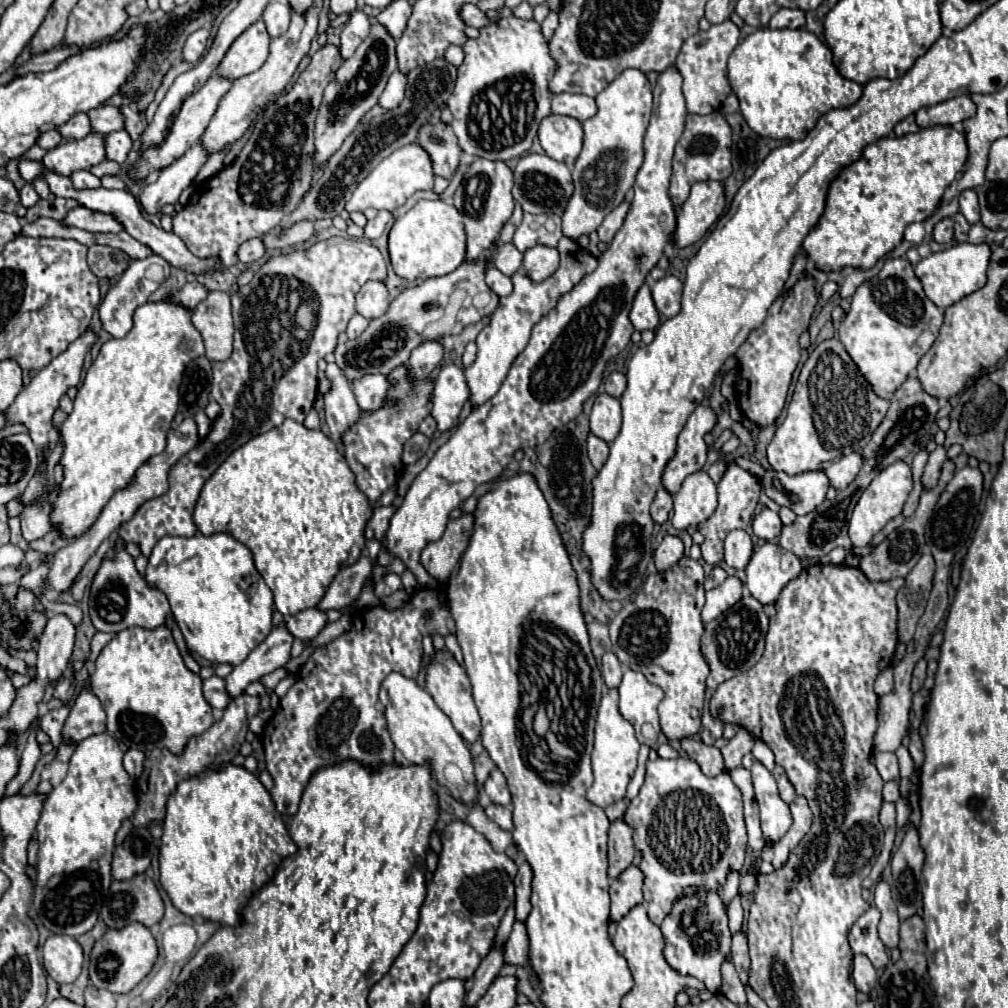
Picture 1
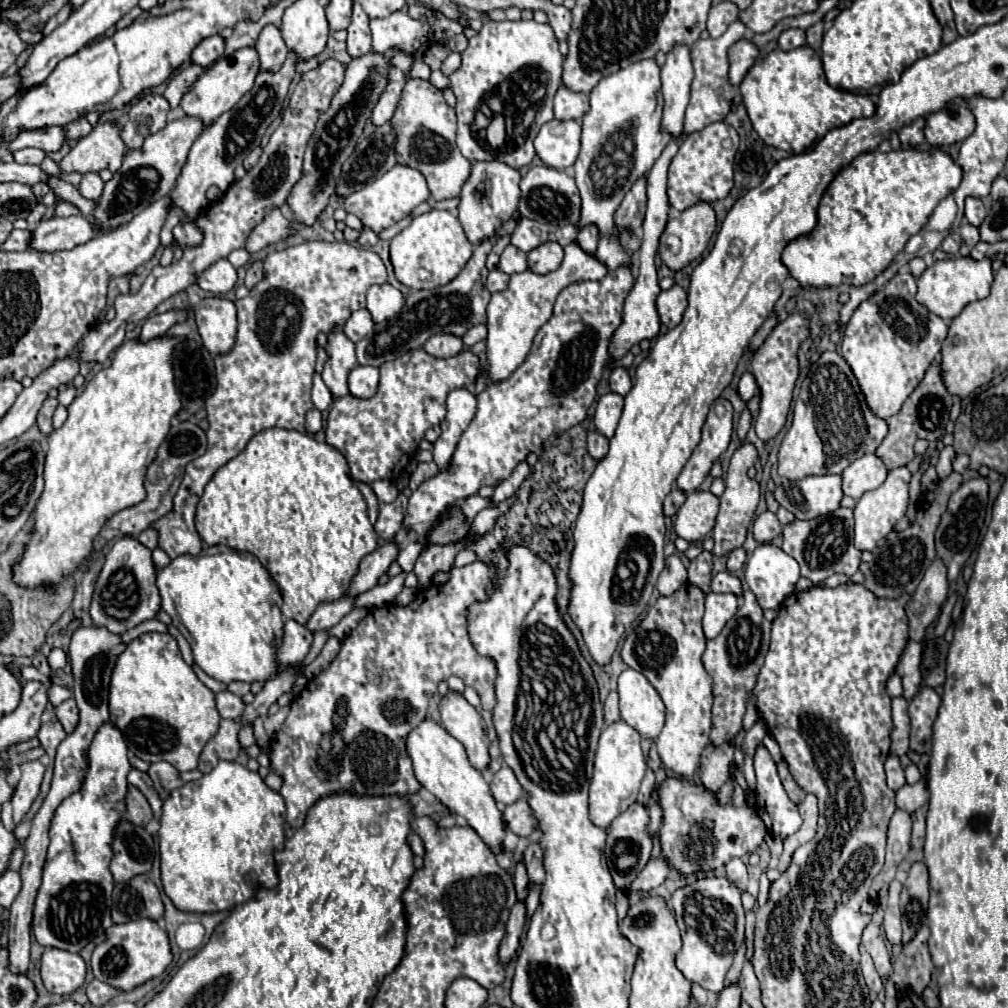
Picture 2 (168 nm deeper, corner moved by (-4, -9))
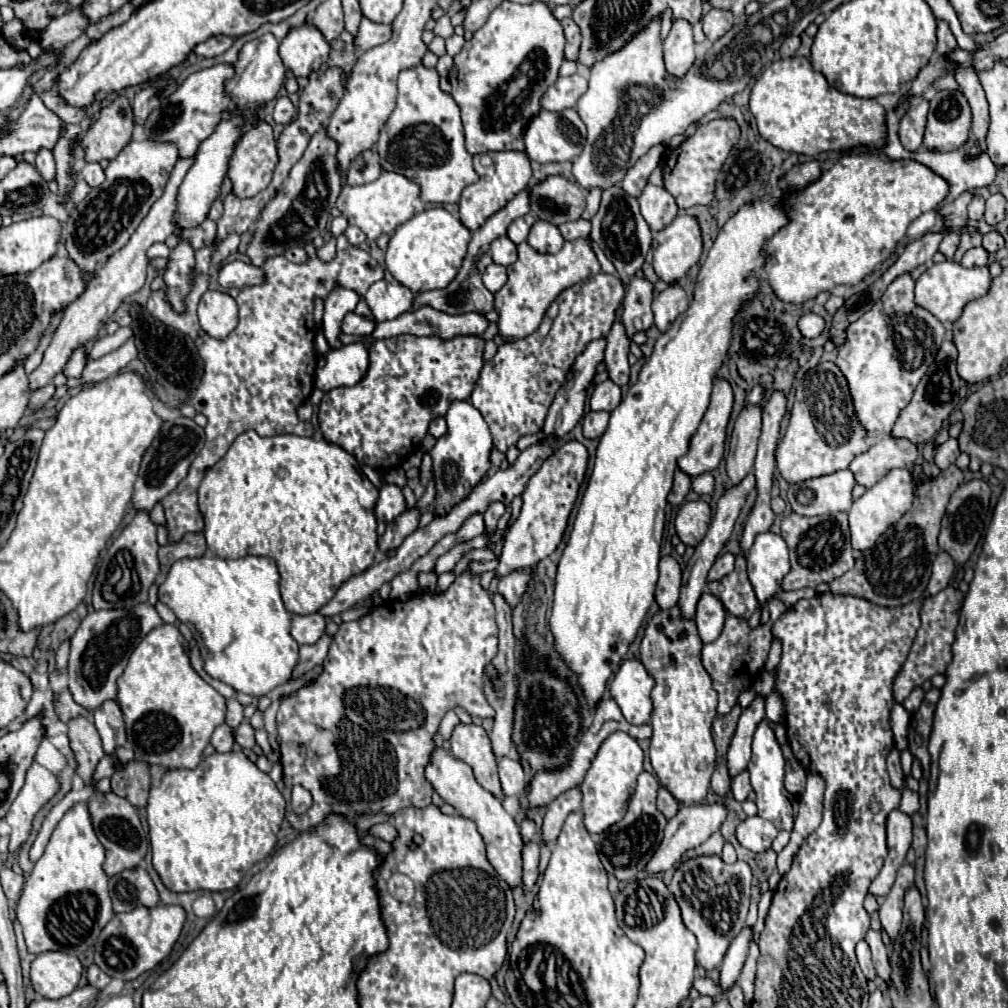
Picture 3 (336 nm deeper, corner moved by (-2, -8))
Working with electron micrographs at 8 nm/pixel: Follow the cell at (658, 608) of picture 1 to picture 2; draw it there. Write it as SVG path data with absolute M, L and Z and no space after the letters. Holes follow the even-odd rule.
M684 583L674 595L660 595L648 609L646 617L624 635L620 649L622 661L640 671L658 691L666 705L666 725L656 739L660 759L674 775L692 779L700 767L700 753L710 743L710 709L712 679L702 667L706 637L702 633L704 591L692 583Z

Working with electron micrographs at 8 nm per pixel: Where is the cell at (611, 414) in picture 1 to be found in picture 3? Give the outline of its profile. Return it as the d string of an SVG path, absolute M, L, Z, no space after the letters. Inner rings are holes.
M610 378L594 386L594 392L590 396L590 408L592 410L610 412L614 408L612 404L618 404L618 402L620 402L620 386L616 386Z

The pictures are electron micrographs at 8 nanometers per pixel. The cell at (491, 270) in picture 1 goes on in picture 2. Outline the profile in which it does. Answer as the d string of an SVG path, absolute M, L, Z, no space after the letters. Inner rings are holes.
M494 269L488 273L488 279L486 279L486 289L490 293L498 293L498 291L504 291L508 287L508 281L510 277L506 273L502 273L500 269Z

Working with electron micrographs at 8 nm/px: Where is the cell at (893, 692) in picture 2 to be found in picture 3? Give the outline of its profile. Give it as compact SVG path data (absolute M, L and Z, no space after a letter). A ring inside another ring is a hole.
M948 586L944 590L940 590L934 596L926 596L922 610L920 610L920 628L918 634L914 638L914 644L910 648L910 654L900 670L900 674L894 680L894 700L896 702L904 702L908 698L908 694L922 686L924 680L930 680L934 674L944 674L946 666L952 660L952 642L954 642L954 630L958 624L958 612L962 608L962 600L964 594L960 590L956 590L954 586Z

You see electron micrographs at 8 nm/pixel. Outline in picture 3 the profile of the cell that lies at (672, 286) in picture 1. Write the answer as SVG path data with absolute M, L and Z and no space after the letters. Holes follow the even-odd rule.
M678 284L668 286L652 302L652 312L654 312L656 328L660 332L668 330L668 326L672 326L672 322L680 314L684 314L684 310L688 310L688 296L686 296L686 292Z

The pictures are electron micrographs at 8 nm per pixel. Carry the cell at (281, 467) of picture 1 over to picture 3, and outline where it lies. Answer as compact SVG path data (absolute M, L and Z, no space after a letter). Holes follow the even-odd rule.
M248 430L236 438L236 442L228 448L226 456L214 464L214 468L206 470L206 476L200 484L200 510L204 514L204 536L208 548L218 556L218 558L242 558L246 554L256 554L256 556L268 556L276 562L278 572L280 572L280 594L284 600L284 606L292 614L314 614L320 610L320 606L328 604L336 590L352 578L352 574L360 574L360 570L366 570L376 562L376 550L378 550L378 534L376 534L376 518L374 518L374 506L378 500L378 488L372 484L368 488L364 476L358 470L358 462L352 454L342 450L340 446L326 442L326 440L314 440L314 438L302 438L294 434L284 434L284 436L272 436L272 438L262 438L254 430Z

